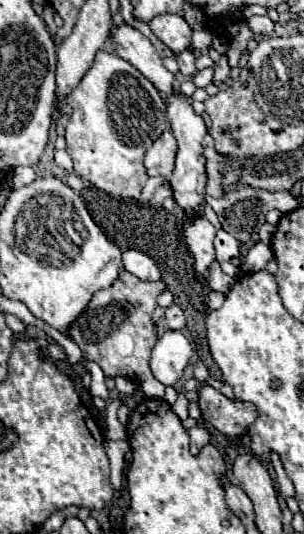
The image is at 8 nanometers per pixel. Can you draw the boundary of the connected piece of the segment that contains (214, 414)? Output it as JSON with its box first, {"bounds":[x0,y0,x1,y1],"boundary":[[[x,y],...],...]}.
{"bounds":[198,386,256,436],"boundary":[[[204,386],[198,392],[202,418],[224,436],[240,436],[256,420],[256,408],[246,402],[232,402],[220,390]]]}

